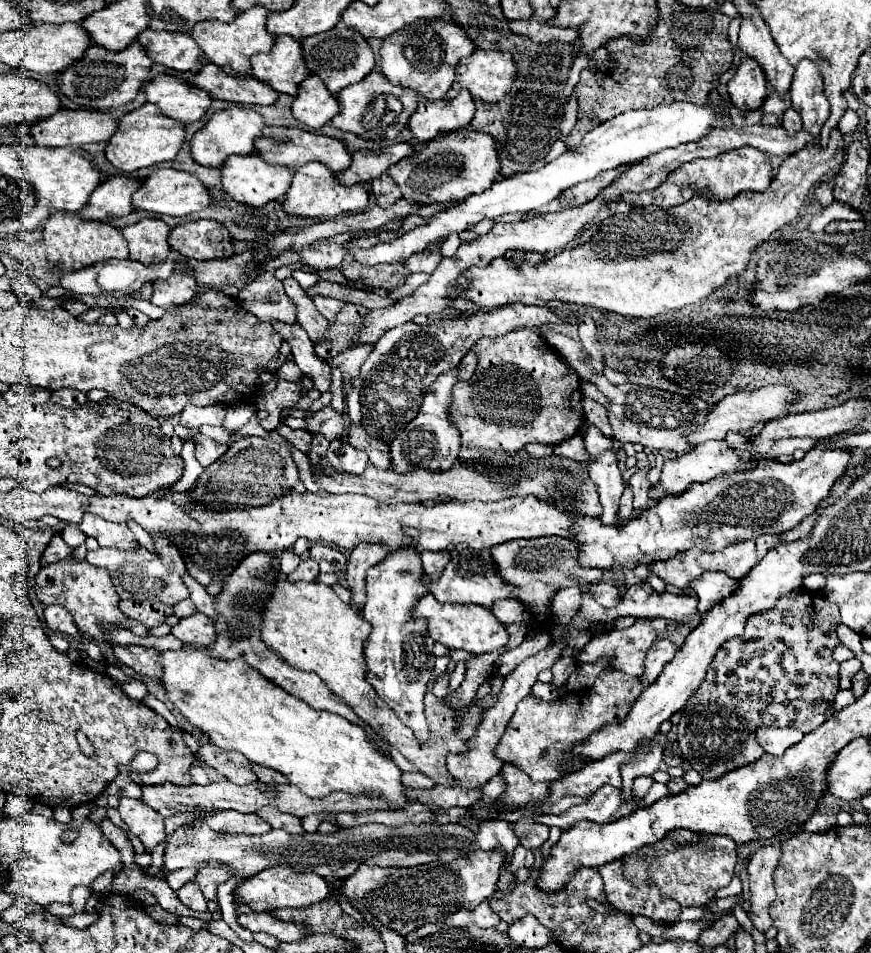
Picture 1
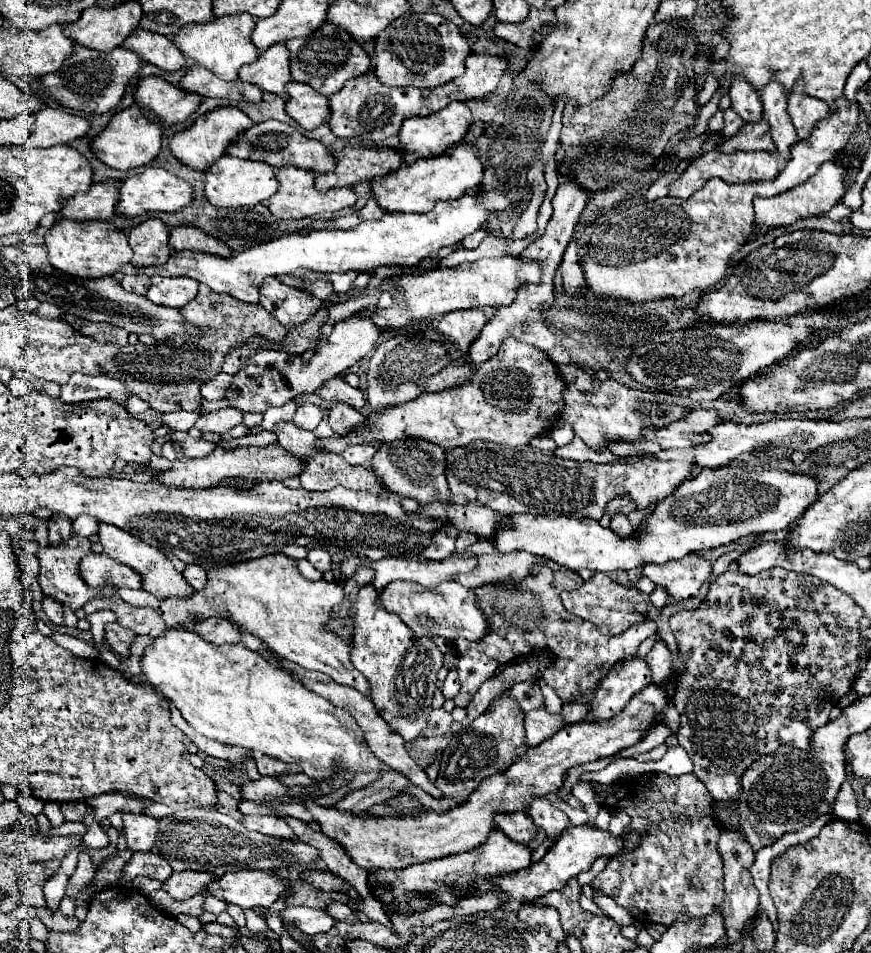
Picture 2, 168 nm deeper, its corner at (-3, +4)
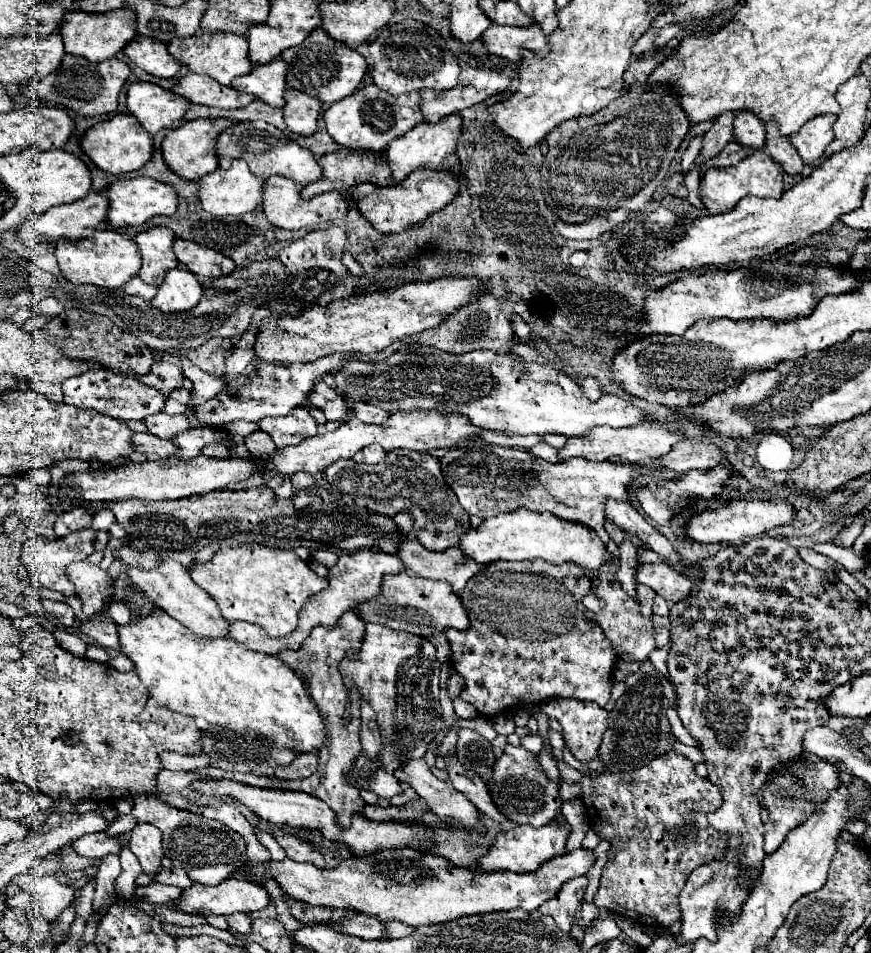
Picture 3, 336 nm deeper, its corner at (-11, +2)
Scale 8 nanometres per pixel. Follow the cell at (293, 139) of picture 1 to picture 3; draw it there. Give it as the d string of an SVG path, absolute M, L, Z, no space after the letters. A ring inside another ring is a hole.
M238 121L230 125L216 139L216 155L218 155L218 165L222 169L226 169L226 161L244 159L250 165L250 171L260 179L282 175L300 185L308 185L314 179L322 177L314 153L310 153L306 147L298 145L296 141L288 139L284 133L280 133L276 127L270 127L270 123L266 121Z

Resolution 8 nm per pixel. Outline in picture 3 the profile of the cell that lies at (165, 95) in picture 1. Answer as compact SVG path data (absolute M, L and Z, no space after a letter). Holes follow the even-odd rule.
M132 83L126 95L128 113L150 133L158 133L164 127L176 125L188 111L190 103L172 91L166 91L154 83Z

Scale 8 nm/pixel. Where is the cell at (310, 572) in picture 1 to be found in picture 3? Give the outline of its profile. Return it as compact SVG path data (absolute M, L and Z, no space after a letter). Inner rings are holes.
M328 549L316 551L316 553L312 553L312 557L314 557L320 565L324 565L326 569L328 569L328 567L332 567L332 565L338 561L338 555L336 555L334 551L328 551Z

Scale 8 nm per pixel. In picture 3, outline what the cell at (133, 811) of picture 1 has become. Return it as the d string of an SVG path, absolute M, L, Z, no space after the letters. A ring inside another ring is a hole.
M138 823L132 829L128 847L138 857L144 873L150 877L154 877L160 871L160 859L164 855L160 841L162 841L162 833L158 833L156 827L150 827L148 823Z

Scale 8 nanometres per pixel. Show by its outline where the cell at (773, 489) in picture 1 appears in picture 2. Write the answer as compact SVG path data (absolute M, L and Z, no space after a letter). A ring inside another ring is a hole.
M730 463L718 469L702 469L694 479L684 481L662 505L642 519L640 527L632 531L628 537L620 537L610 527L602 527L596 519L570 519L570 517L540 517L540 515L508 515L502 519L502 525L492 539L496 547L504 553L514 549L528 551L540 557L548 557L550 561L558 563L560 567L568 569L592 569L600 573L610 573L618 569L636 569L644 567L646 563L666 563L672 559L682 559L694 551L708 551L732 543L746 535L762 535L768 531L782 531L788 529L810 503L818 499L820 479L816 473L790 473L778 467L760 469L754 465L738 465Z

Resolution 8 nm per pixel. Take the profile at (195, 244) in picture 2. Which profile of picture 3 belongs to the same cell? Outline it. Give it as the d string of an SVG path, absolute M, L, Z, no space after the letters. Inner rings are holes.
M184 239L174 241L174 253L176 259L186 265L188 271L198 275L202 283L214 277L230 275L236 269L236 263L232 259L218 255L218 251L210 251L210 247L198 247L198 243L194 245Z

